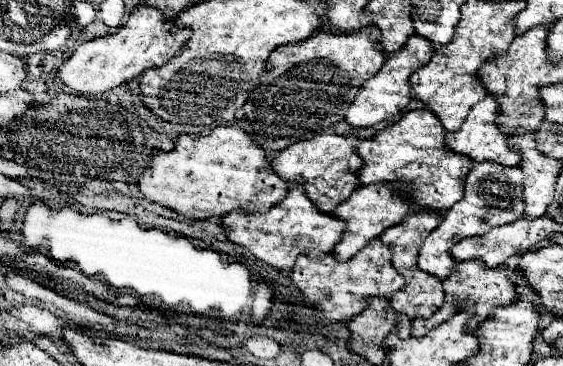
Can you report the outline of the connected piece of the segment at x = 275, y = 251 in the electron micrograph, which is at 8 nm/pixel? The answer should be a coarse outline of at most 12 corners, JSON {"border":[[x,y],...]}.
{"border":[[296,184],[264,214],[230,212],[230,242],[280,272],[332,252],[344,222]]}

